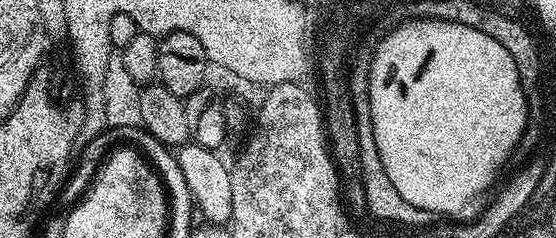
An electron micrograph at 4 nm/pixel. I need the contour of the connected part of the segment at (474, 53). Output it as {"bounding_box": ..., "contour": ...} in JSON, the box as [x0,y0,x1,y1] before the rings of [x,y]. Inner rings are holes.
{"bounding_box":[367,18,531,216],"contour":[[[414,18],[412,20],[402,21],[396,28],[390,29],[380,40],[382,40],[382,42],[378,44],[377,51],[374,52],[373,59],[369,62],[369,106],[367,106],[367,113],[371,116],[371,124],[375,128],[375,148],[379,148],[379,160],[383,160],[383,168],[387,168],[388,178],[395,184],[395,189],[399,191],[399,196],[403,196],[403,200],[407,200],[407,204],[415,204],[415,208],[423,208],[427,212],[456,216],[468,207],[467,204],[469,201],[472,203],[474,199],[482,195],[482,187],[494,185],[495,178],[493,177],[502,173],[502,168],[497,162],[501,162],[501,157],[509,154],[509,146],[512,145],[512,141],[517,138],[517,133],[519,132],[519,123],[531,122],[531,108],[529,104],[520,99],[519,91],[517,91],[517,74],[508,62],[506,50],[503,48],[503,45],[499,44],[498,40],[493,39],[491,35],[488,35],[481,26],[468,26],[467,24],[459,24],[458,22],[441,18]]]}

